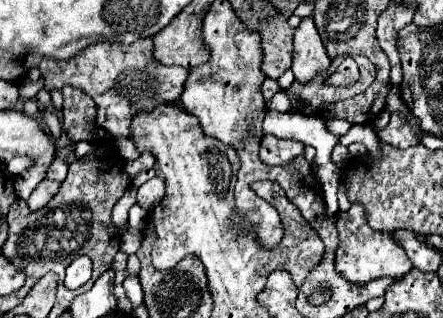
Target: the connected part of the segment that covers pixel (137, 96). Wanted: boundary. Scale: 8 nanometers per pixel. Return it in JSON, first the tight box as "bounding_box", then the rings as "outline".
{"bounding_box":[40,38,188,138],"outline":[[[148,38],[130,46],[96,42],[96,46],[88,46],[88,50],[82,50],[68,62],[44,58],[40,62],[44,88],[54,90],[66,84],[80,88],[82,92],[92,96],[98,106],[98,126],[108,130],[112,136],[130,138],[128,126],[132,122],[132,114],[138,114],[140,110],[152,110],[152,106],[160,106],[160,102],[178,102],[188,78],[188,72],[184,68],[160,64],[154,58],[152,50],[154,44],[152,38]]]}

